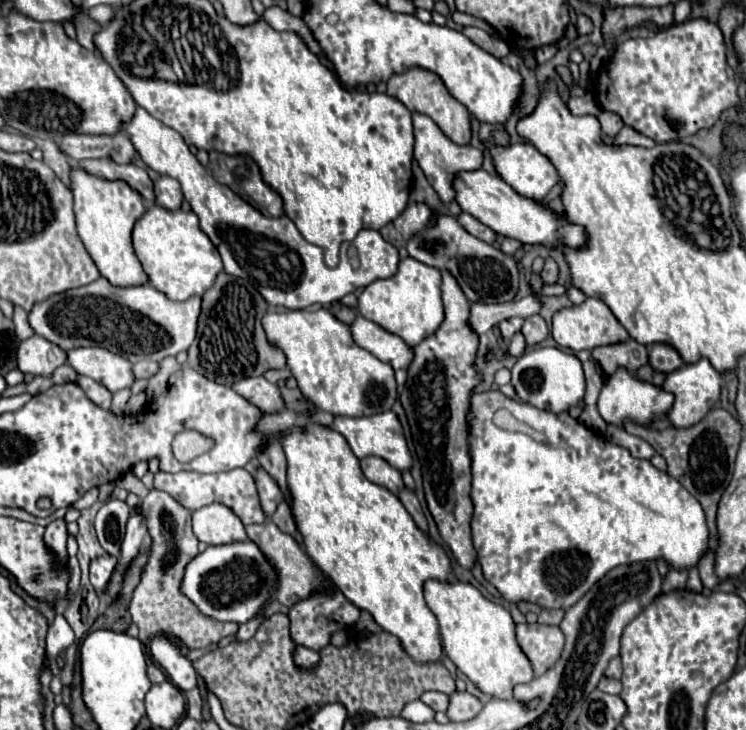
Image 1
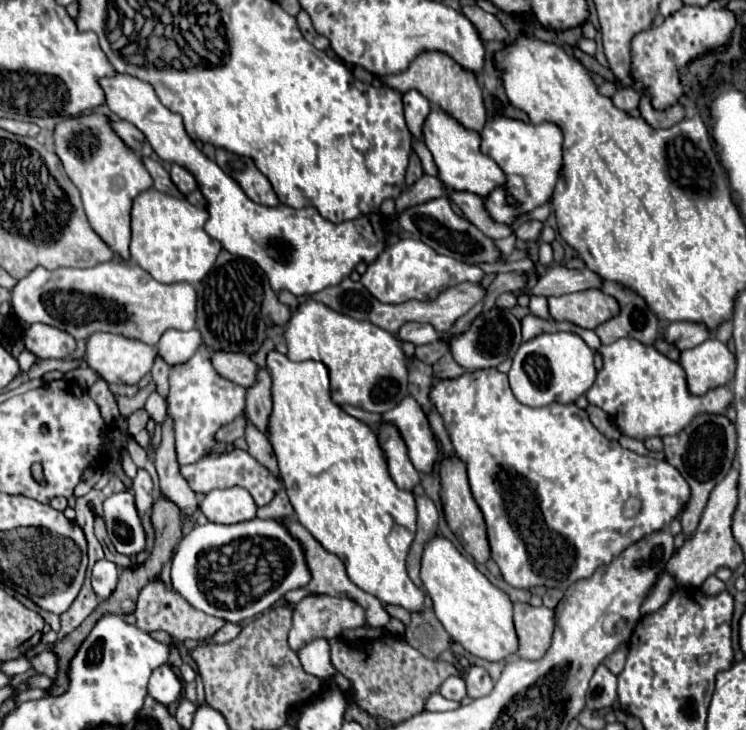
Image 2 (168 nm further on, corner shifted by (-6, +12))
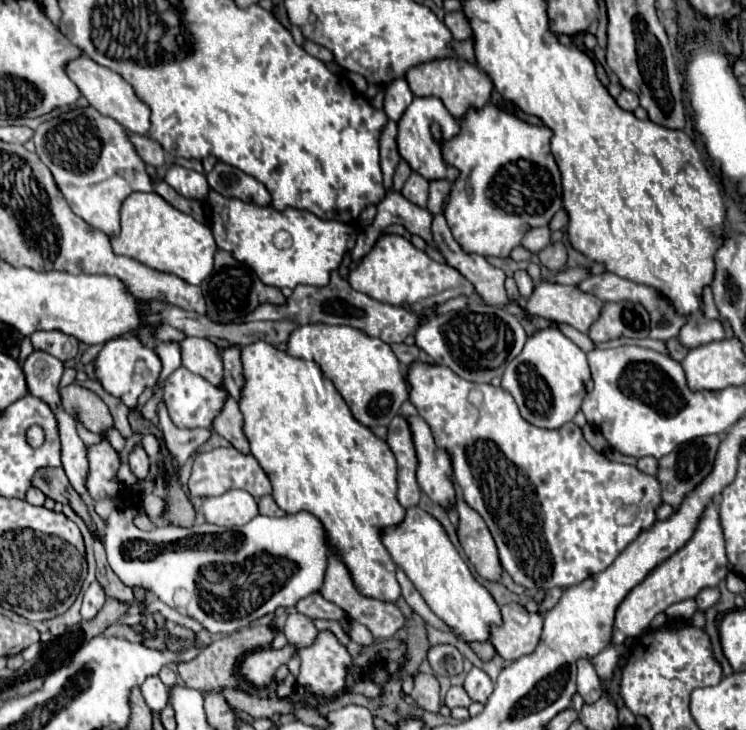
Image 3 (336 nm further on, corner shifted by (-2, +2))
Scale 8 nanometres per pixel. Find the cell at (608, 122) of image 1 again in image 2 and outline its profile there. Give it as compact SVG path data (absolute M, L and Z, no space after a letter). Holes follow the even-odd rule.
M620 88L614 96L612 96L612 102L620 108L620 110L634 110L640 102L640 94L634 90L634 88Z

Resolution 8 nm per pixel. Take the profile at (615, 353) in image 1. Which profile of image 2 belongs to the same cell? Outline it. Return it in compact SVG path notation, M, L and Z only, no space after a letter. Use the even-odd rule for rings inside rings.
M606 280L602 290L614 296L620 304L618 316L610 318L608 322L600 324L594 332L602 340L602 344L612 344L618 338L634 338L642 344L652 344L658 336L660 320L658 316L646 306L644 298L632 292L630 288L622 286L620 282Z

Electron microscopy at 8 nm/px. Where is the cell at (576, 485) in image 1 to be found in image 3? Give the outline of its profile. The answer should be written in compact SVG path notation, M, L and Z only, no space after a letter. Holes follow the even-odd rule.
M414 362L408 368L408 382L412 384L412 392L410 392L410 400L416 406L418 414L426 420L426 424L432 428L434 440L438 444L438 448L446 450L450 454L452 460L452 472L456 482L462 488L462 496L468 502L470 508L474 508L486 522L488 530L492 532L492 538L498 546L498 554L500 554L500 564L502 568L512 576L512 580L528 590L534 588L542 588L542 590L550 590L550 588L568 588L568 586L576 586L584 580L588 580L590 576L596 576L598 572L606 570L616 556L626 550L626 546L630 542L634 542L638 538L638 534L642 534L644 530L650 530L656 522L656 508L662 506L662 498L660 498L660 482L656 476L648 476L642 474L636 466L628 466L628 464L620 464L620 462L612 462L608 460L604 454L596 452L582 436L582 430L574 424L574 422L566 422L564 426L556 428L556 430L544 430L538 426L532 426L528 420L524 420L518 412L518 406L512 398L512 394L508 394L502 386L492 386L492 384L474 384L468 382L464 378L460 378L458 374L454 374L450 368L446 366L428 366L422 362Z

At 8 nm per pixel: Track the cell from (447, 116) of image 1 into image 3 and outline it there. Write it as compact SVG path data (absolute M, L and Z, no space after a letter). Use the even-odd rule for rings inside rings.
M444 58L444 60L432 60L424 62L406 74L406 82L414 96L434 96L440 98L446 106L446 110L456 118L464 120L470 110L480 110L490 100L492 82L490 78L474 64L460 60L460 58Z

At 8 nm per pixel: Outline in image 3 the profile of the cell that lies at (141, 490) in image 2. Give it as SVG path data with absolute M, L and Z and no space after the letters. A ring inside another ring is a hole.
M134 446L134 450L130 452L130 470L138 478L138 482L142 482L142 480L148 478L148 474L150 474L150 462L148 462L148 456L142 450L142 446Z

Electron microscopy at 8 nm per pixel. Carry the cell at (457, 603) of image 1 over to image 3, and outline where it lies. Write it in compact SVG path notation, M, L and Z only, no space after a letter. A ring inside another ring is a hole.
M412 506L406 510L406 518L396 528L386 528L382 542L390 552L396 566L400 566L422 594L430 610L454 632L454 636L466 644L490 642L490 628L502 626L502 614L490 592L480 586L470 574L466 562L460 558L444 528L436 518L422 508Z

